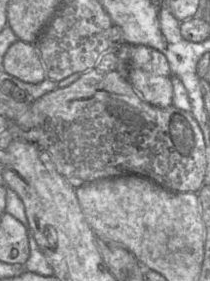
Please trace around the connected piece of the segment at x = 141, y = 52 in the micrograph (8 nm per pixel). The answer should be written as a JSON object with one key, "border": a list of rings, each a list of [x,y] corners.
{"border":[[[134,45],[128,80],[149,104],[165,108],[173,103],[172,72],[166,56],[145,45]]]}

